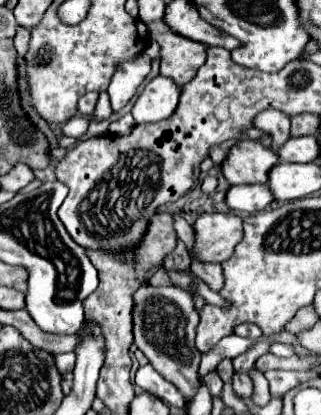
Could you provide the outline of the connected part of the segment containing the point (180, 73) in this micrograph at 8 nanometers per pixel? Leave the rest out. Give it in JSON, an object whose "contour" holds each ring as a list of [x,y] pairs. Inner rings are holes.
{"contour":[[[162,21],[148,23],[148,29],[150,37],[158,41],[162,51],[160,75],[172,77],[178,85],[186,85],[188,81],[192,81],[198,67],[206,61],[206,45],[188,41],[186,37],[178,37]]]}

